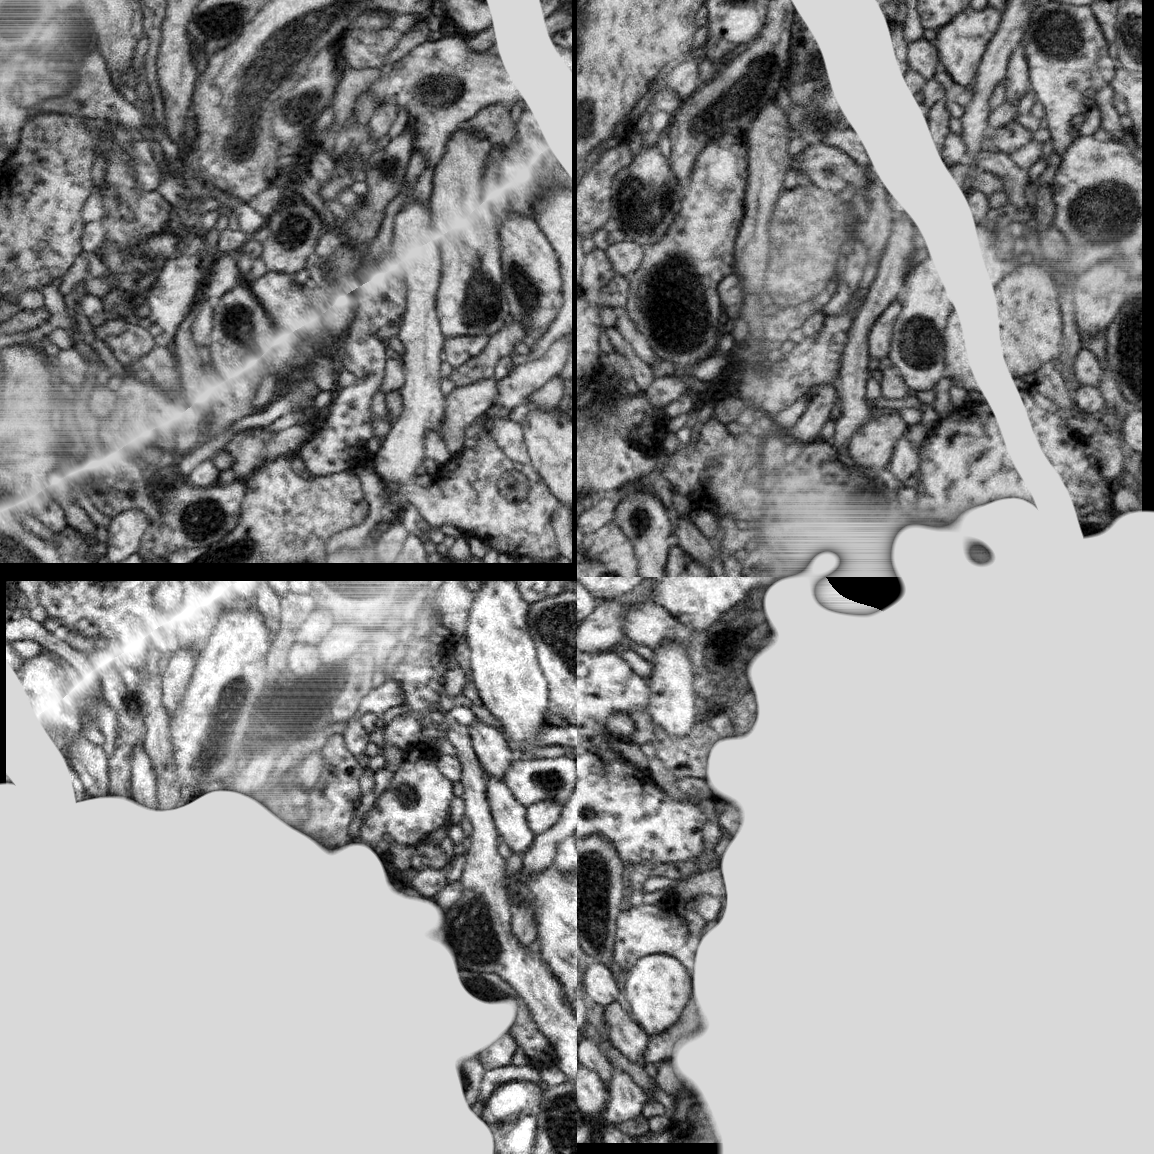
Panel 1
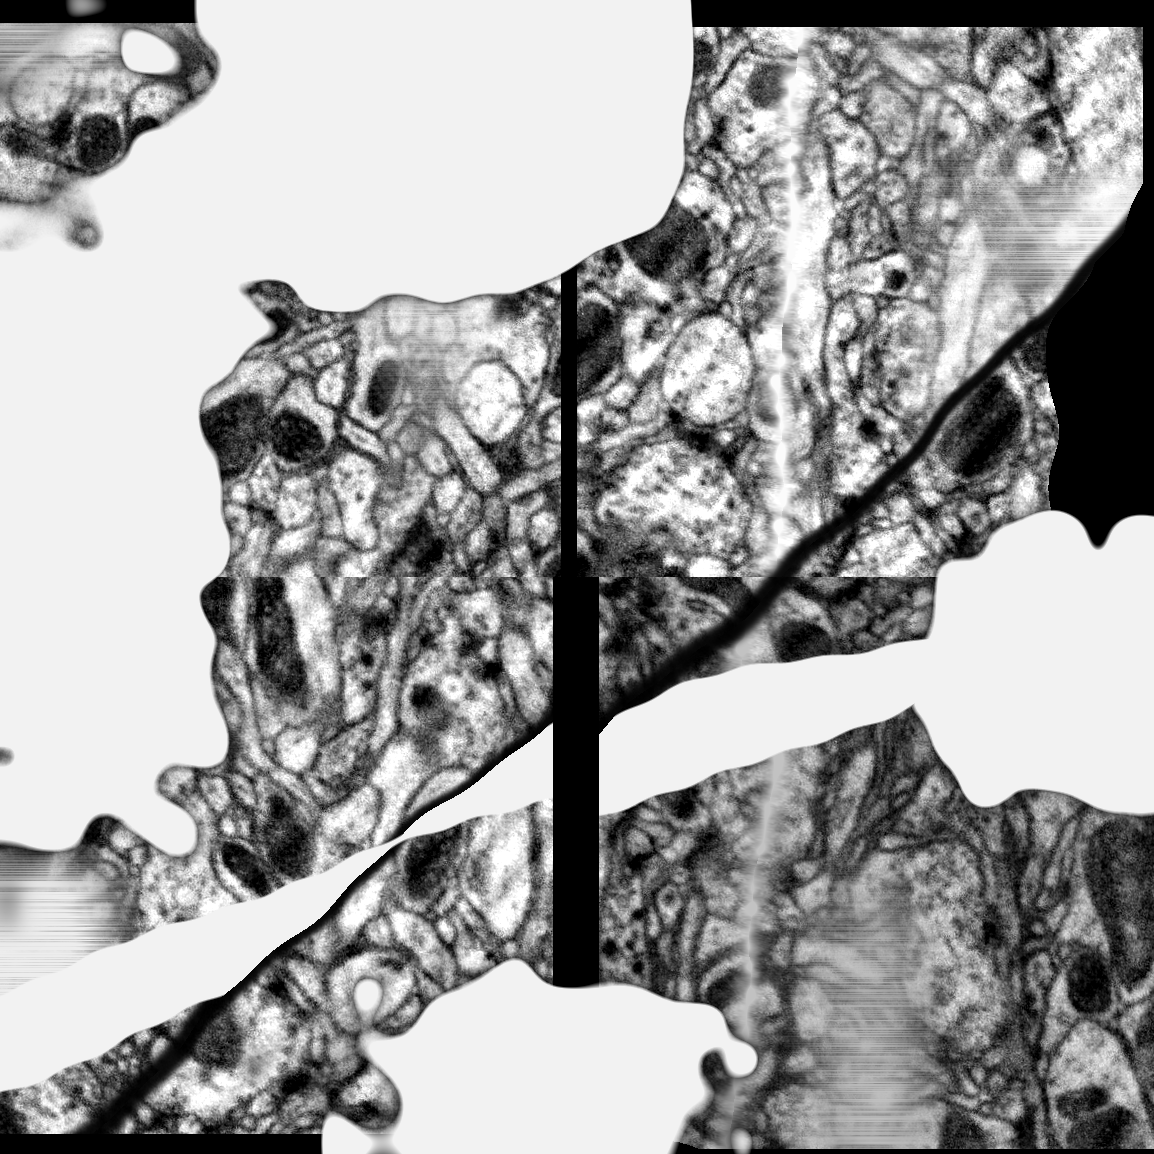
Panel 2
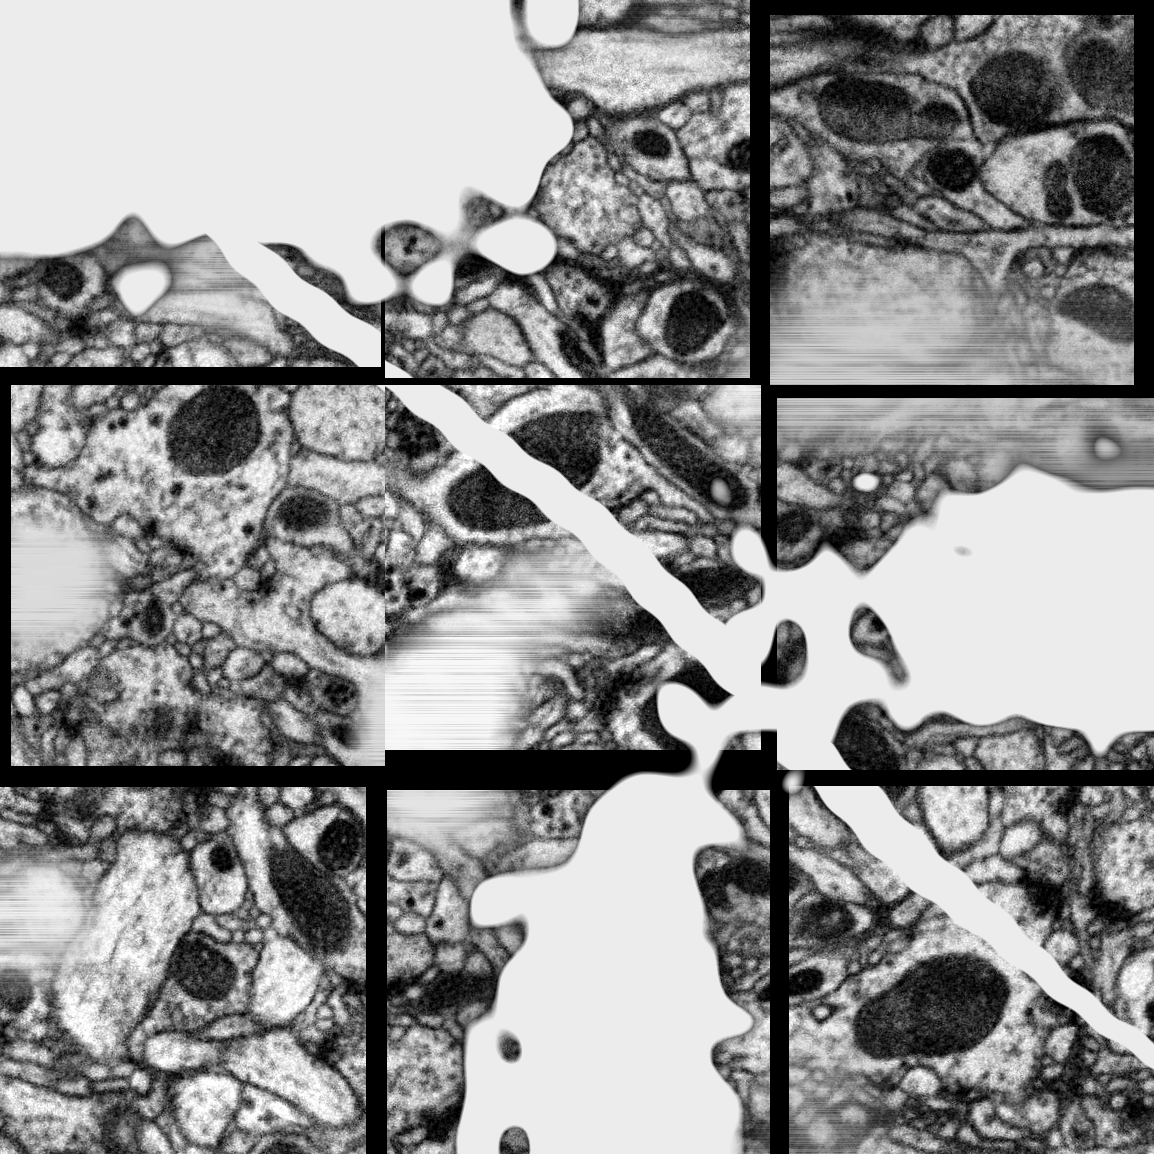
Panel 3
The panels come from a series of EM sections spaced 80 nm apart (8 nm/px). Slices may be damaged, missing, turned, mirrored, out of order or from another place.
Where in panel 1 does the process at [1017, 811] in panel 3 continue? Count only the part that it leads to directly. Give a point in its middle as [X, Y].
[510, 508]

